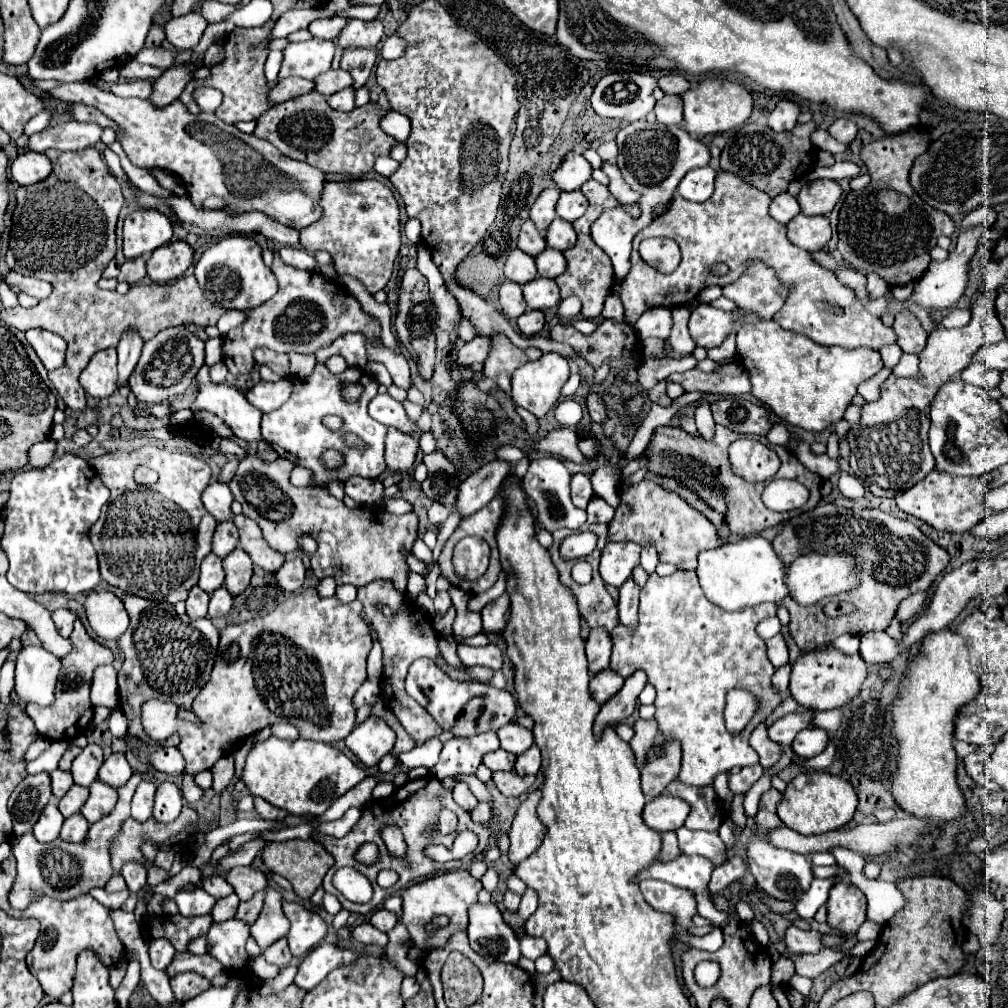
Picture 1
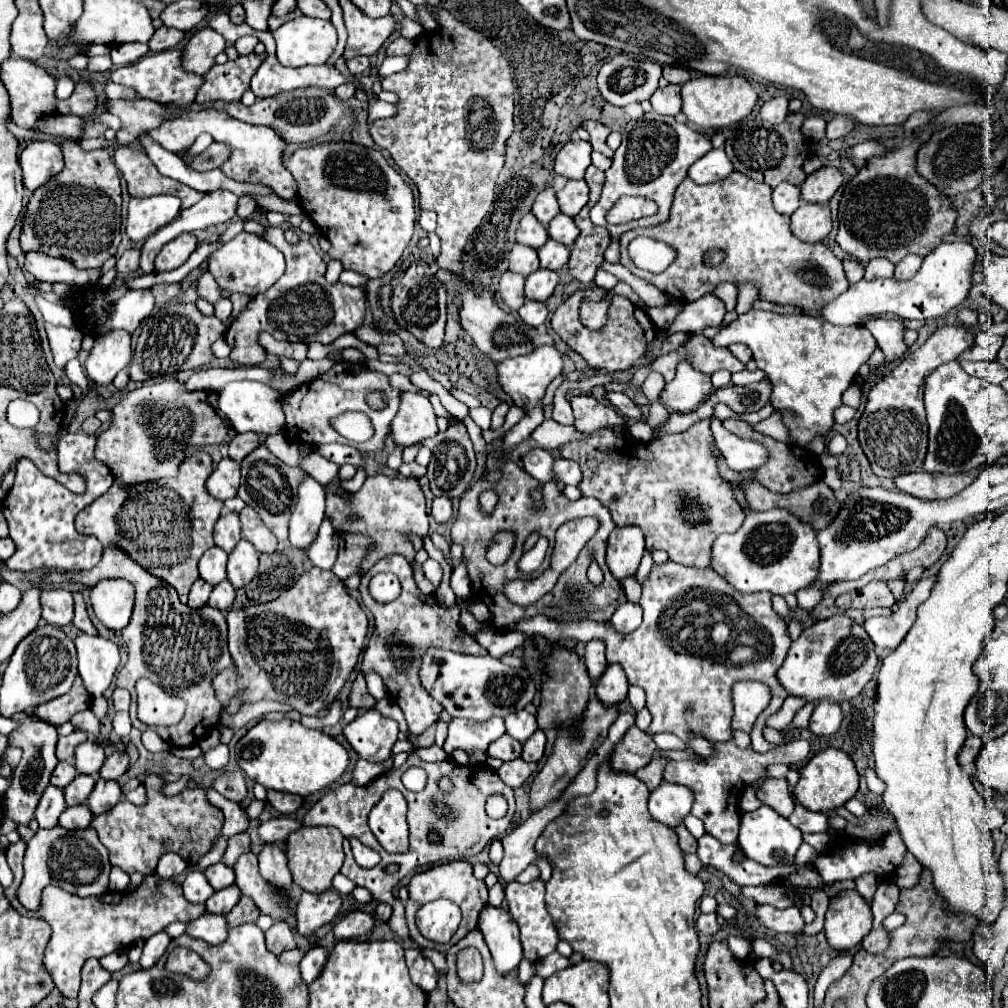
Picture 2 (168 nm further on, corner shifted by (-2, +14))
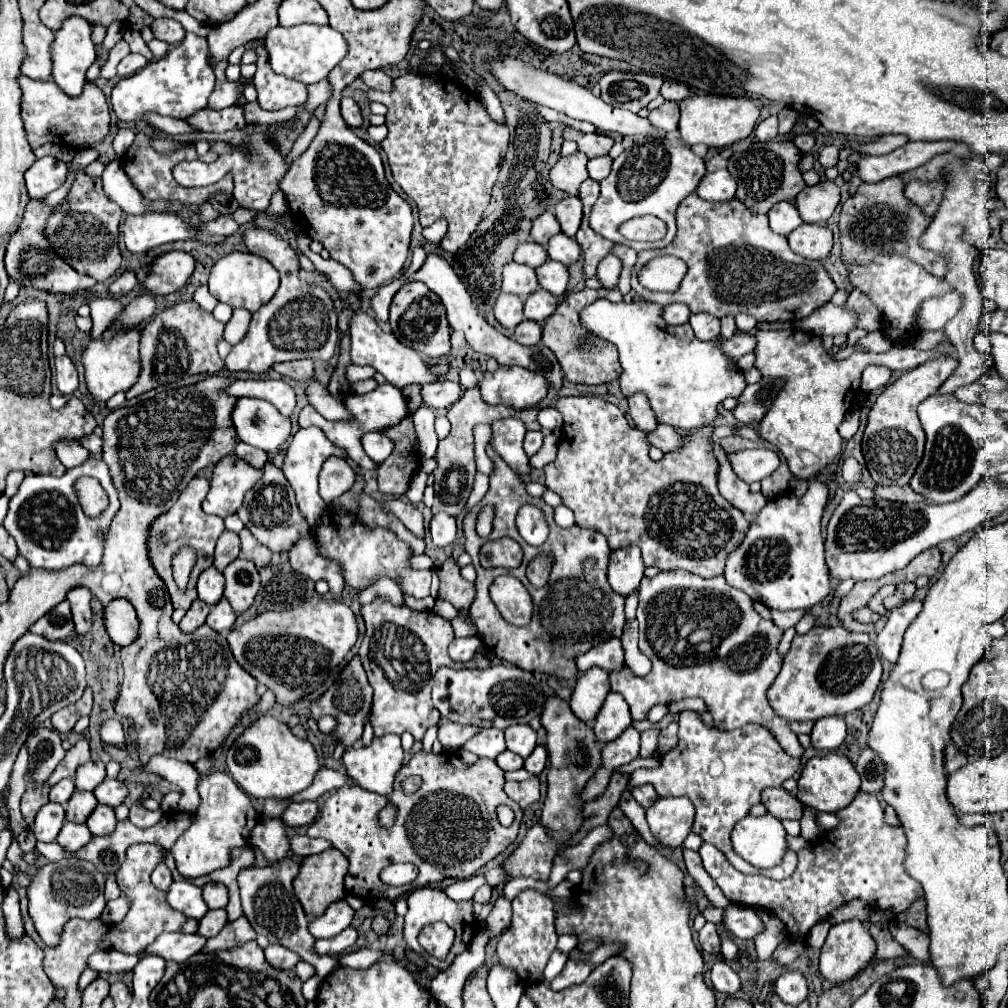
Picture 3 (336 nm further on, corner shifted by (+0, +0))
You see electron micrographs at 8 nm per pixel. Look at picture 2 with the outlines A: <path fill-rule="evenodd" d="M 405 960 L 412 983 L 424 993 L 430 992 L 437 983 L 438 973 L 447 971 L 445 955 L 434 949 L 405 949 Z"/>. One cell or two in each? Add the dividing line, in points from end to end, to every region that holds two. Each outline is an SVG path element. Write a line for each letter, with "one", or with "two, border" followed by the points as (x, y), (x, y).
A: two, border (417, 949), (432, 962), (437, 970)

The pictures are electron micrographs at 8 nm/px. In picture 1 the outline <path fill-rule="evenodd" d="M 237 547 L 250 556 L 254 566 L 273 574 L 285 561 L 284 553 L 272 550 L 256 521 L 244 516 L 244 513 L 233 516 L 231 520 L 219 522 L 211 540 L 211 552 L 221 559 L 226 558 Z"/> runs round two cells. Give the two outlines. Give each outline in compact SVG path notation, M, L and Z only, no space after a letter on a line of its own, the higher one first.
M244 513L233 516L231 520L239 530L239 547L250 556L253 565L275 574L285 561L284 553L272 550L256 521L244 516Z
M234 521L219 522L211 540L211 552L223 559L237 547L239 547L239 530Z

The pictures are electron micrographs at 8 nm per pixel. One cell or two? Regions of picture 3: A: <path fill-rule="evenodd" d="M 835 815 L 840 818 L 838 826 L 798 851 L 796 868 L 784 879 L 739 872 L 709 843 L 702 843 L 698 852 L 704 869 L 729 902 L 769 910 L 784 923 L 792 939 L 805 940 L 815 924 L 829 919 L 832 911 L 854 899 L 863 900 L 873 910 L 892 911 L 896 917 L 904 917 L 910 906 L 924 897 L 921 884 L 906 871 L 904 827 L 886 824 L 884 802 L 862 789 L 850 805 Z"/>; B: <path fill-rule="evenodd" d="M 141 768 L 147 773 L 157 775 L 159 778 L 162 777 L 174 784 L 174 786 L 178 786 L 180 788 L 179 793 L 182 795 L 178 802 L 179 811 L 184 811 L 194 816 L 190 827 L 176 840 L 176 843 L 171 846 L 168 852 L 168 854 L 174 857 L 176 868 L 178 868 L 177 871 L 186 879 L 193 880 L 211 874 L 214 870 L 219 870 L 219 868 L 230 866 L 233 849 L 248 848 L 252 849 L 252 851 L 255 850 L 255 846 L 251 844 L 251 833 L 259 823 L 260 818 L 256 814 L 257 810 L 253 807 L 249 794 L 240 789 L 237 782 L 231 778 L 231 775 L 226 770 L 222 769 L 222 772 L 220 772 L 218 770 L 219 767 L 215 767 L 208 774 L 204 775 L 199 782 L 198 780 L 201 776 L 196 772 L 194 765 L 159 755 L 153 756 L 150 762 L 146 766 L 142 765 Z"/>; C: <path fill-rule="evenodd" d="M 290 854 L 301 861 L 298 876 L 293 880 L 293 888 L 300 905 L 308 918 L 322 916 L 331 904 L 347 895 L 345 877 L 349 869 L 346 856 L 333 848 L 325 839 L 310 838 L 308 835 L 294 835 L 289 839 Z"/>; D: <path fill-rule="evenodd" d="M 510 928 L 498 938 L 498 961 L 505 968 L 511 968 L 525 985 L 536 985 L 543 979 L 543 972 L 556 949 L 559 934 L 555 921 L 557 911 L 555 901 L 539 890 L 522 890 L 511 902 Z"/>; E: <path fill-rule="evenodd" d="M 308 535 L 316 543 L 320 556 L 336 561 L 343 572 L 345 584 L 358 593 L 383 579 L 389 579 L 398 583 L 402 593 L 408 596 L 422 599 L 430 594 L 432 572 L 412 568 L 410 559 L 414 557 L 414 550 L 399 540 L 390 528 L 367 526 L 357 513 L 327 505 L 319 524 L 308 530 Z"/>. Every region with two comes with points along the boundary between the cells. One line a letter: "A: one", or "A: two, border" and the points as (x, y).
A: one
B: two, border (199, 782), (197, 784), (199, 803), (193, 815)
C: two, border (332, 847), (306, 855), (300, 860)
D: one
E: one

